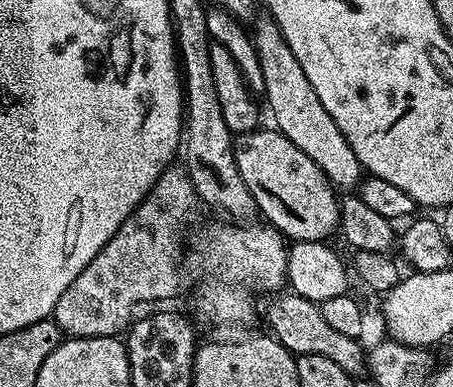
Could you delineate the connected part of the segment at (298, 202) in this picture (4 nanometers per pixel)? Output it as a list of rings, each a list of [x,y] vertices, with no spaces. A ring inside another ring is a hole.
[[[255,128],[247,134],[237,135],[234,139],[234,155],[236,168],[240,168],[240,176],[244,176],[244,184],[248,184],[248,192],[252,192],[252,200],[256,200],[258,213],[269,225],[273,226],[283,238],[295,242],[326,242],[330,233],[338,230],[339,195],[333,182],[328,181],[324,172],[288,136],[284,136],[277,128],[262,130]]]

